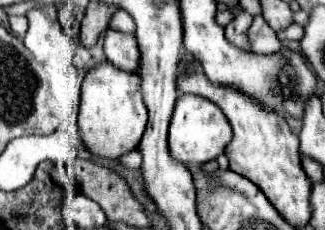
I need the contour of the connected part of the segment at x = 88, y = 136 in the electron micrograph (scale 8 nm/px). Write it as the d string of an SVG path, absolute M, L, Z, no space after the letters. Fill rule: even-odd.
M101 62L85 74L79 106L79 136L83 146L107 160L117 160L123 154L137 148L147 126L147 108L141 98L139 78L131 72L123 72L111 62Z

